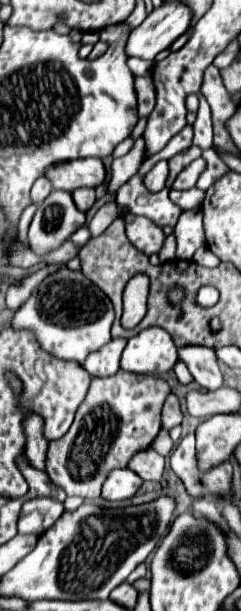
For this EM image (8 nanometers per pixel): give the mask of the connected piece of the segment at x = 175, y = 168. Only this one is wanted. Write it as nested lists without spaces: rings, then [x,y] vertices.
[[[192,145],[188,151],[184,151],[184,153],[180,153],[180,155],[174,155],[174,157],[168,161],[169,175],[165,184],[168,189],[171,189],[176,175],[178,175],[190,161],[194,161],[196,157],[200,157],[200,149],[198,149],[196,145]]]

